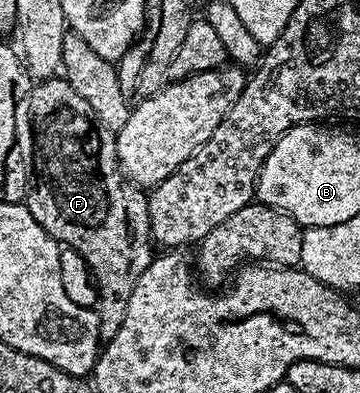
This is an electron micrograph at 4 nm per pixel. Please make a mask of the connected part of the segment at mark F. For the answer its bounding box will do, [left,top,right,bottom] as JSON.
[26,78,154,342]

